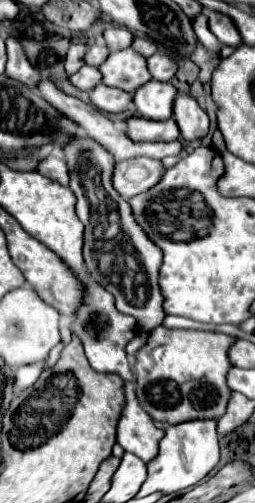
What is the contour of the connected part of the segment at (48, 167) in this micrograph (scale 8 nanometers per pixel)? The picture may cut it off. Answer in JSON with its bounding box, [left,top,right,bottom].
[37,156,69,186]

